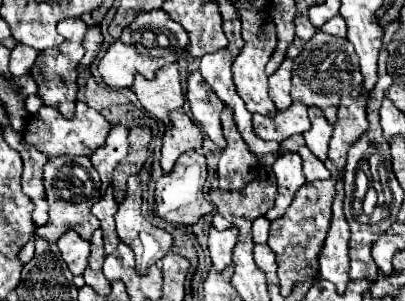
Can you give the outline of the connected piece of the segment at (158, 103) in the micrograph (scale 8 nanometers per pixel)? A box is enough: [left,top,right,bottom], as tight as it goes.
[133,64,185,122]

